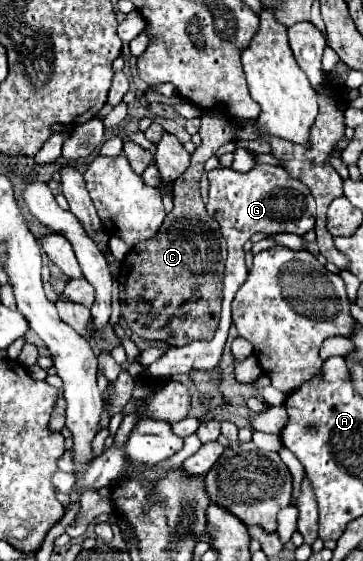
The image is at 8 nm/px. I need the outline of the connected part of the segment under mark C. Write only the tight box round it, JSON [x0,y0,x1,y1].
[122,111,236,347]

